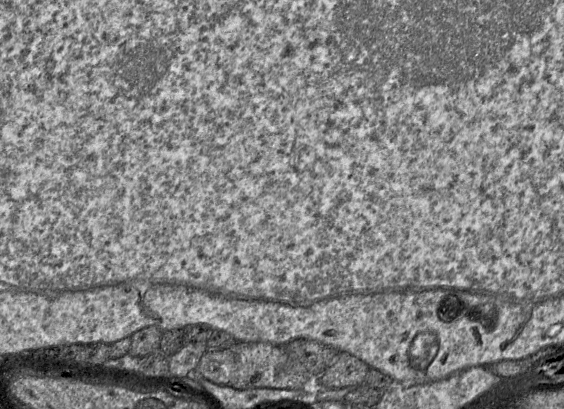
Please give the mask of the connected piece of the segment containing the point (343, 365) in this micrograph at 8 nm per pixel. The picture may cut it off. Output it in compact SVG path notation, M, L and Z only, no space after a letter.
M339 353L336 360L320 375L319 382L330 389L356 387L365 383L370 367L349 353Z

